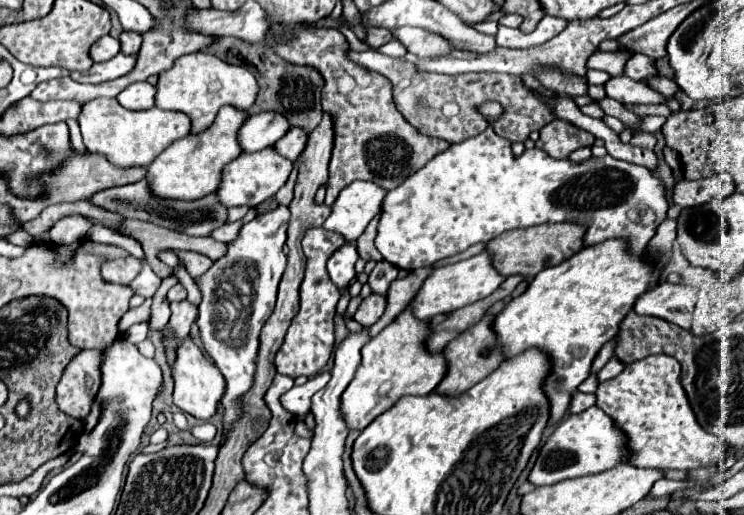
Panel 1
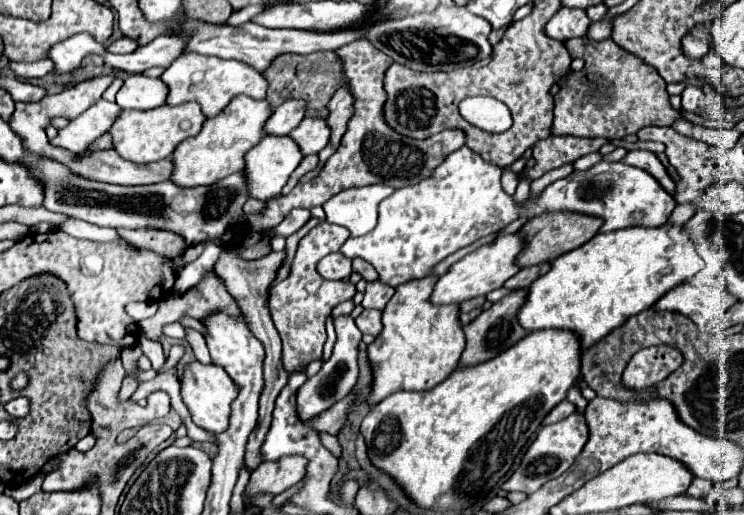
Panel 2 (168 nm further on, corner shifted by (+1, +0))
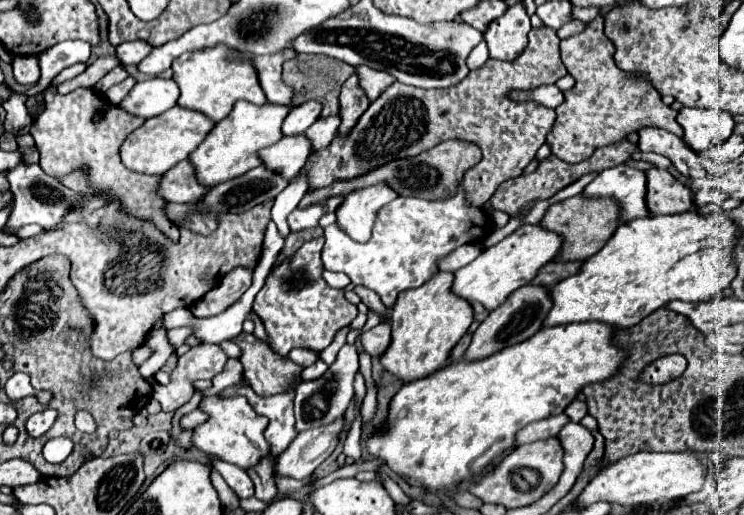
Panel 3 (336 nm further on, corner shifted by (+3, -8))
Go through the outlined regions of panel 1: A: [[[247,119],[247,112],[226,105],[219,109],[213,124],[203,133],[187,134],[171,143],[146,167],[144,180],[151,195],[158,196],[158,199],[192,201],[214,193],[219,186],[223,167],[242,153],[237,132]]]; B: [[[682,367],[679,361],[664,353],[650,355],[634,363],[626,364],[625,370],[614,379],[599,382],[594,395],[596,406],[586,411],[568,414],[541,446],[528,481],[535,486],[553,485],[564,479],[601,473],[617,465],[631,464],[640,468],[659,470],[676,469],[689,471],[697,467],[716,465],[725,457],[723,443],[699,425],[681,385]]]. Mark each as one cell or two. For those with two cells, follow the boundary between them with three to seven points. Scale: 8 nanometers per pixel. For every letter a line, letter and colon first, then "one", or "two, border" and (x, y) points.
A: one
B: two, border (596, 406), (598, 405), (604, 410), (626, 434), (627, 446), (631, 451), (630, 463)

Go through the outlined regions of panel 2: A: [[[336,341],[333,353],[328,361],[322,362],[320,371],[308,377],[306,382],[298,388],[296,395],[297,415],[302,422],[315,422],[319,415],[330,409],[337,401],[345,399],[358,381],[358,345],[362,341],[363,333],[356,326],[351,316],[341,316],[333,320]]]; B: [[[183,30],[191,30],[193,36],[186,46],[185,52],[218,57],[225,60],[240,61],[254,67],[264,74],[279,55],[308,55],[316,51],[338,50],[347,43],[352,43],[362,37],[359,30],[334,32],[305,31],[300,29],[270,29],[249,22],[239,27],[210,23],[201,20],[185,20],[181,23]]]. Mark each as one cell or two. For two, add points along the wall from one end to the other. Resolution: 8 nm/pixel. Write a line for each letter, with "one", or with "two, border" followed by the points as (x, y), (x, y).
A: one
B: one

